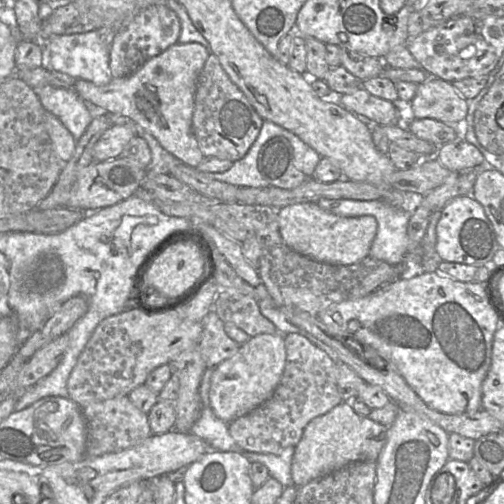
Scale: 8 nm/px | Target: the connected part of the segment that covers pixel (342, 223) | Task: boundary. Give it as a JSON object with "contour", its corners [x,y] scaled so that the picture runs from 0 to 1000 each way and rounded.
{"contour":[[[629,401],[591,403],[550,417],[556,464],[583,498],[629,520],[657,526],[706,524],[732,508],[748,462],[744,431],[681,431],[639,415]]]}

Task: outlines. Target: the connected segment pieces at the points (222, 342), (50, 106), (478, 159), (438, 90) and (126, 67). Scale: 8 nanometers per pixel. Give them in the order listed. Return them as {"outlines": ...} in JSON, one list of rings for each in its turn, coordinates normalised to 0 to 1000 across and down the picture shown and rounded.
{"outlines":[[[[425,613],[405,629],[401,641],[403,659],[393,683],[395,696],[411,730],[431,728],[464,706],[478,685],[452,669],[444,639]]],[[[91,169],[67,179],[91,220],[109,228],[155,278],[183,240],[181,210],[147,177]]],[[[919,276],[867,294],[865,315],[895,341],[921,341],[958,325],[962,313],[946,292]]],[[[851,153],[829,169],[815,200],[817,234],[853,234],[903,246],[925,234],[929,202],[899,165],[867,153]]],[[[325,4],[276,22],[222,79],[216,135],[222,155],[244,155],[268,145],[294,117],[353,83],[359,52],[349,26]]]]}

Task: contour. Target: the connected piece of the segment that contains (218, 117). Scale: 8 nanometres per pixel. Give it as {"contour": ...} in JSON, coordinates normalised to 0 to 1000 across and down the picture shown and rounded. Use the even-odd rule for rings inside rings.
{"contour":[[[417,105],[391,155],[381,228],[381,260],[401,306],[460,321],[482,313],[508,278],[522,240],[458,161],[431,111]]]}

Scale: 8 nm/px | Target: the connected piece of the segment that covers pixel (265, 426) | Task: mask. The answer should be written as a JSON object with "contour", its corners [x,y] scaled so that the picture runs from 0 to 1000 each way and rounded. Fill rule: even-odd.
{"contour":[[[589,661],[565,667],[565,688],[565,732],[540,788],[494,821],[452,841],[458,867],[476,889],[490,897],[548,901],[563,889],[585,887],[597,873],[605,847],[621,831],[651,819],[681,798],[669,762],[671,728],[643,696]]]}

